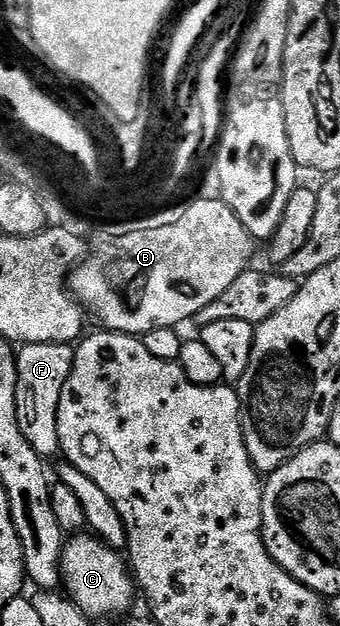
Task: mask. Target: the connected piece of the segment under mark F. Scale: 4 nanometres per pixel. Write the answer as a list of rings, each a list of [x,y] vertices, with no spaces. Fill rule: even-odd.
[[[29,342],[16,350],[18,428],[22,428],[22,436],[30,440],[34,452],[38,452],[45,460],[51,460],[60,454],[58,404],[62,400],[62,388],[72,371],[75,355],[75,349],[67,342],[50,344]]]

